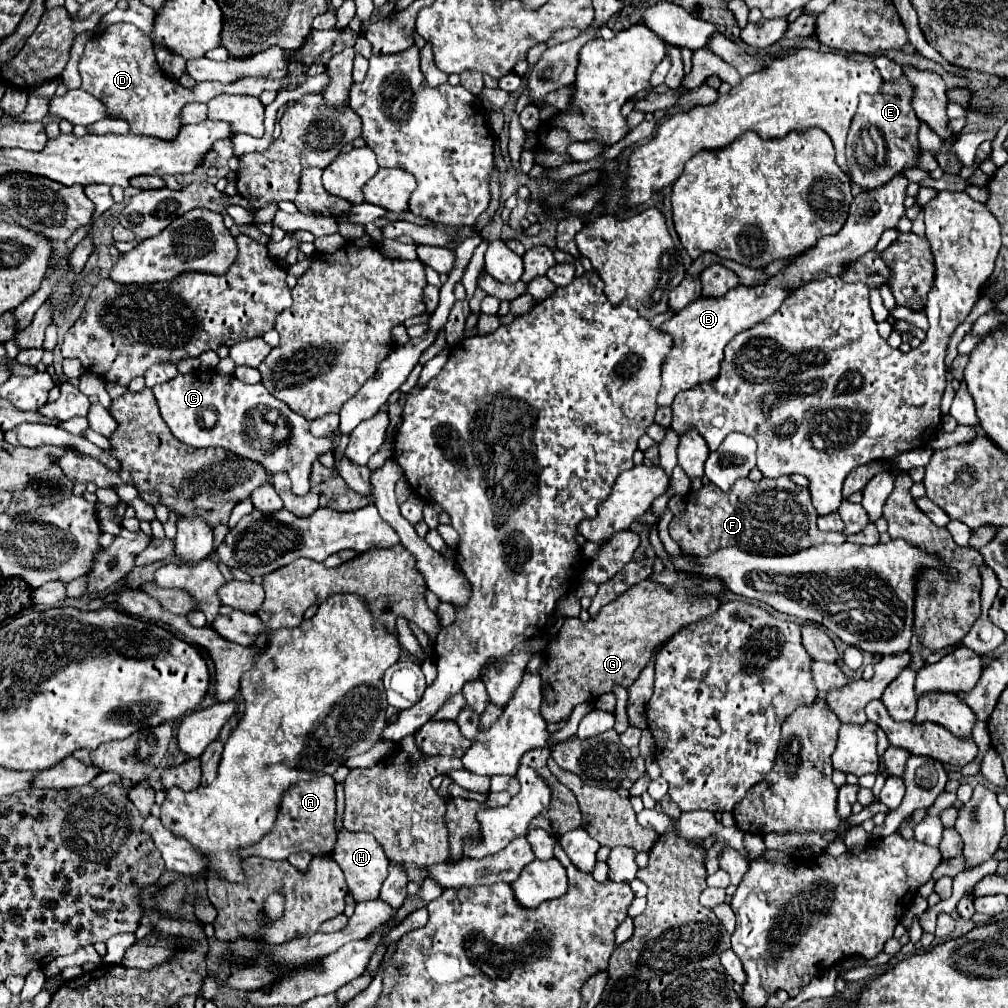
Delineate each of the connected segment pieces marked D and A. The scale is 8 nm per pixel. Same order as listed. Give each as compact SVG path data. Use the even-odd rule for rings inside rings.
M113 23L99 39L89 39L85 51L79 59L79 75L81 75L81 89L97 97L105 107L111 111L113 119L125 119L133 135L149 135L163 141L173 141L181 129L179 113L187 103L193 101L211 101L217 95L253 95L259 97L263 91L283 91L289 87L289 79L261 79L261 77L247 77L239 79L237 83L197 83L193 89L185 89L179 83L171 83L169 77L161 71L153 43L145 37L131 23Z
M321 775L311 781L299 781L291 785L279 803L279 815L275 819L275 827L263 835L259 843L251 847L243 847L239 855L247 857L265 857L265 859L287 859L291 853L309 851L313 855L329 855L335 845L337 831L335 831L335 781L331 775Z

